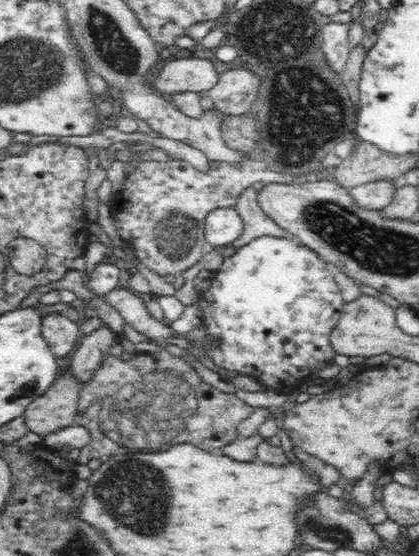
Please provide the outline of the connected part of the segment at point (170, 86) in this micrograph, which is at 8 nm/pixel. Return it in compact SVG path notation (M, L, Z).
M186 57L164 62L152 83L166 96L183 91L201 92L218 85L220 74L211 60Z

